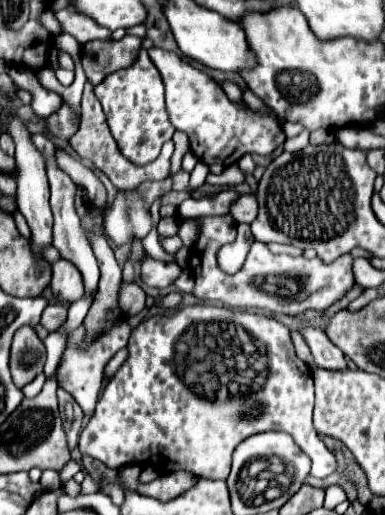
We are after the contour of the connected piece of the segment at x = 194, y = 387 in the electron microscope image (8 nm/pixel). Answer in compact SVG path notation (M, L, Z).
M192 305L192 307L180 307L172 317L152 317L148 321L142 321L130 335L128 341L128 359L124 365L116 371L116 375L108 381L108 385L102 391L102 397L98 399L96 411L92 419L88 421L86 429L80 435L80 451L102 461L106 467L122 467L136 461L148 461L158 469L184 469L190 471L196 477L206 477L206 479L226 479L232 467L232 453L234 449L250 435L264 433L264 431L286 431L294 437L298 447L310 455L312 459L312 477L328 477L338 469L336 455L326 449L326 445L318 439L318 433L314 431L312 425L312 411L314 411L314 383L312 383L312 373L310 369L296 357L290 331L284 327L280 321L274 317L266 317L260 313L246 313L238 309L226 309L226 307L210 307L210 305Z

